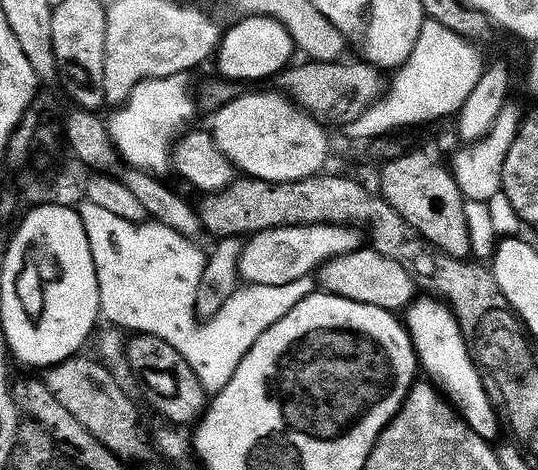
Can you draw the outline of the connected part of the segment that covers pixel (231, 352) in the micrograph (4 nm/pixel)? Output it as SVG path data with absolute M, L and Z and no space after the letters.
M86 200L80 204L81 206L78 205L76 207L76 212L81 218L81 227L85 229L85 235L89 241L89 251L91 252L93 263L97 269L97 287L99 288L99 304L101 305L99 311L100 317L104 319L104 321L106 318L106 320L109 321L106 323L112 324L114 327L122 328L121 326L126 326L129 332L154 334L171 344L171 347L175 348L176 352L179 352L179 355L183 356L187 364L194 370L195 376L199 378L199 384L201 384L207 392L221 390L223 384L227 384L227 380L231 380L231 376L235 372L239 360L243 360L243 356L249 351L251 344L255 344L255 340L259 340L259 336L263 336L263 332L267 328L271 328L271 324L275 324L275 320L287 316L287 312L291 312L291 308L295 308L295 304L299 304L299 300L303 300L308 294L314 293L315 282L312 277L291 280L291 284L255 284L254 286L241 284L234 289L233 293L226 298L223 305L219 307L210 318L206 318L200 323L202 326L197 326L197 322L199 323L198 315L195 313L197 291L201 284L201 267L204 266L206 260L206 255L203 253L203 250L201 254L200 248L196 246L198 243L184 238L182 234L175 232L171 228L167 228L162 222L146 220L144 222L132 223L131 220L125 220L120 216L115 216L115 214L107 212L104 208L99 208L98 204L89 203Z

